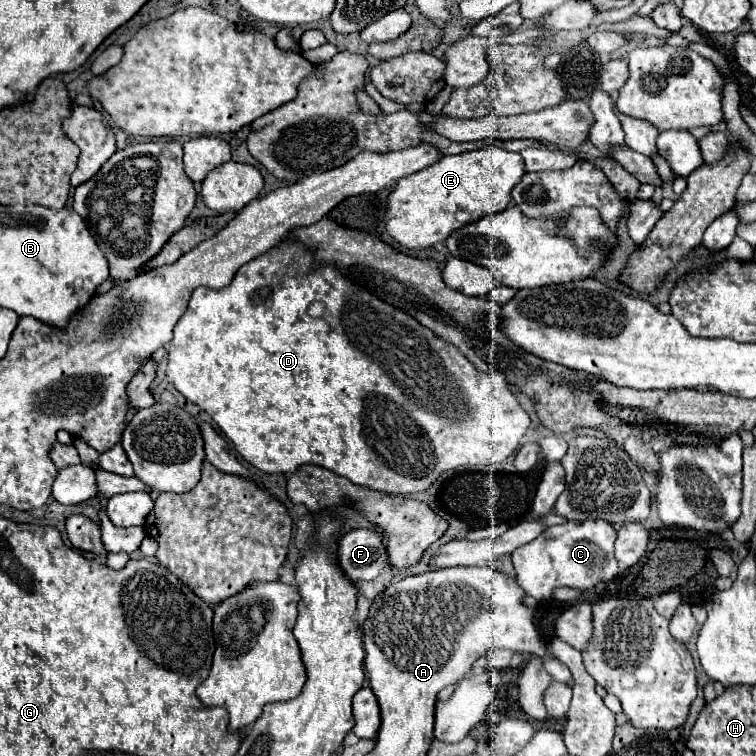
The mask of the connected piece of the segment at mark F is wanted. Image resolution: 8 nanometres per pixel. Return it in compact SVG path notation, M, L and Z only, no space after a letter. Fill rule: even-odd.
M356 528L338 540L336 562L352 582L378 578L386 560L386 546L374 530Z

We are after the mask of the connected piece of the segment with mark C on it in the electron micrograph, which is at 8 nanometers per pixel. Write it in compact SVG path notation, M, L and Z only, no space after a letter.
M570 520L560 526L550 526L536 540L512 552L516 580L522 586L522 590L536 600L548 600L552 596L552 590L558 586L590 590L602 582L610 582L618 576L614 540L616 528L606 520Z

